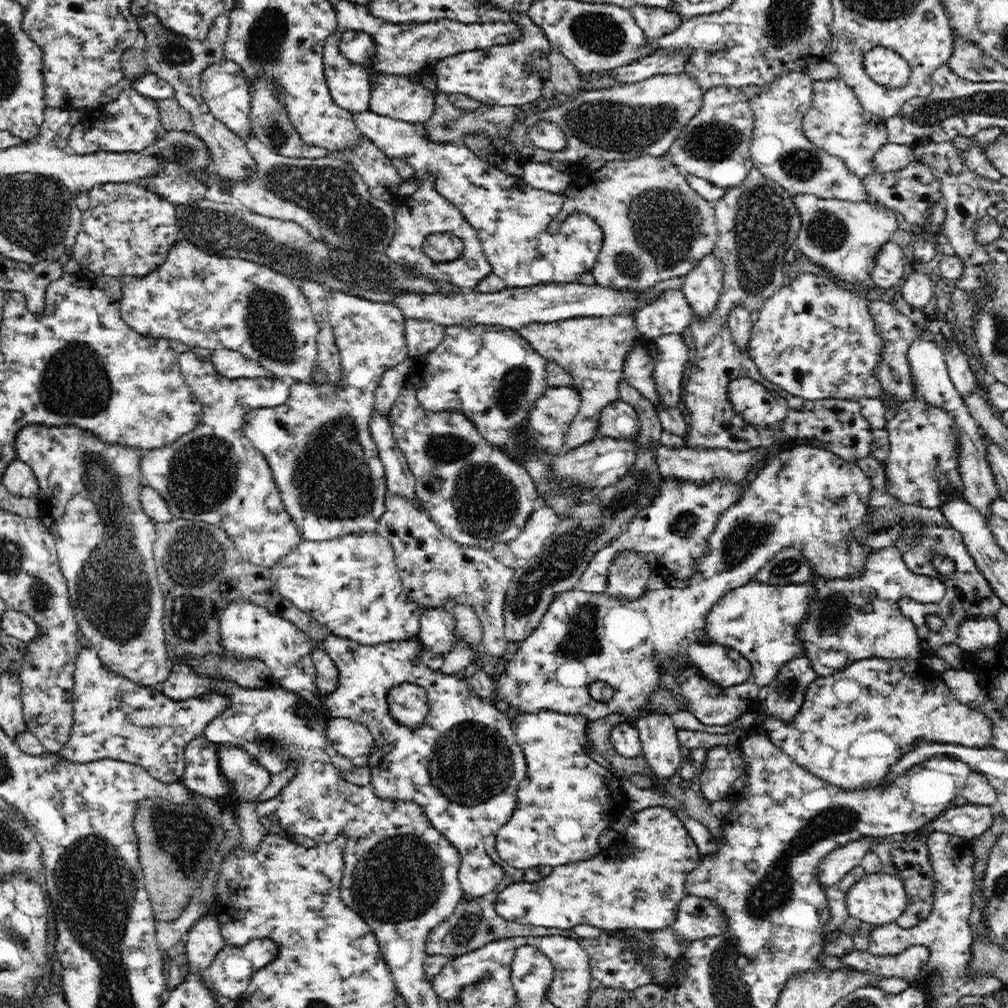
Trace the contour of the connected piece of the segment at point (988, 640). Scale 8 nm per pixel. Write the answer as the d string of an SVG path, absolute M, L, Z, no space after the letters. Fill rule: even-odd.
M964 616L958 624L954 641L963 650L976 650L993 644L1002 635L996 616Z

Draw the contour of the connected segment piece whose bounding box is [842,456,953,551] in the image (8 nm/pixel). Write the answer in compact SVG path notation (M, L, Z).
M872 456L863 458L857 462L864 474L870 478L870 500L866 508L866 518L856 524L854 528L850 528L848 532L844 532L842 541L858 543L858 545L868 550L878 550L897 544L897 540L905 535L905 532L912 527L934 525L942 528L952 529L953 524L948 517L940 509L920 508L916 505L902 505L898 501L894 501L886 489L885 482L885 461L878 460Z

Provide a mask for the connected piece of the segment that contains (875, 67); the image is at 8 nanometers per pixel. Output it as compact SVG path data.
M884 47L865 54L865 67L872 80L886 86L904 86L911 74L904 58Z

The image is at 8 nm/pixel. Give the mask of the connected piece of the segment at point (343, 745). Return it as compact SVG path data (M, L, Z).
M333 718L326 726L325 735L334 747L334 753L349 756L351 759L374 751L374 737L367 726L348 718Z

